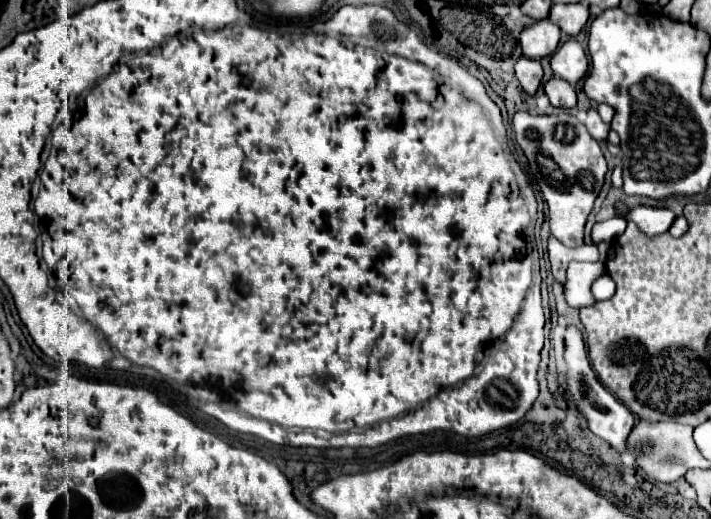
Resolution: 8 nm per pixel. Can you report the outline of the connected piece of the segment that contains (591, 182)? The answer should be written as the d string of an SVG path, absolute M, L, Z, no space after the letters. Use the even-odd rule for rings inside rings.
M517 111L511 125L515 141L529 159L531 173L535 173L543 199L549 205L549 223L553 237L567 247L583 245L583 227L587 215L593 209L593 201L601 191L607 171L607 163L599 143L573 115L549 117Z

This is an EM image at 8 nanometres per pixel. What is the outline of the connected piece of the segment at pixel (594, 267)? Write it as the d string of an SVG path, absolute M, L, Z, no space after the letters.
M571 262L567 269L565 301L572 307L587 307L595 303L591 285L605 273L605 264L595 262Z

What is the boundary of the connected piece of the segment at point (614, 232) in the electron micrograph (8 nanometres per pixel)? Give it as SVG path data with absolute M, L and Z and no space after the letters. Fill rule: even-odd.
M615 217L602 222L598 222L592 229L592 241L595 244L603 241L604 238L614 240L621 235L627 226L627 221L622 217Z

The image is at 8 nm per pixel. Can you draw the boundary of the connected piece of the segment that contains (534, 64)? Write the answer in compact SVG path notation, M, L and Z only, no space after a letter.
M521 57L521 59L515 63L515 73L517 73L517 79L519 79L519 83L521 83L521 89L523 89L527 95L535 95L535 91L539 89L541 77L543 77L543 69L541 69L539 61Z

